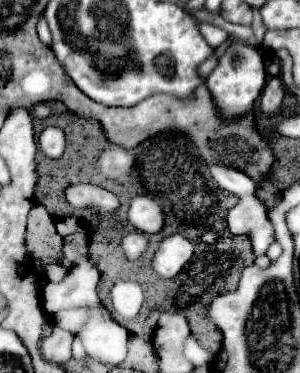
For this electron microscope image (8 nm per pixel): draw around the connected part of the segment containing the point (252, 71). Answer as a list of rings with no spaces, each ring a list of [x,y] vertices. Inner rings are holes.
[[[233,42],[225,50],[225,54],[219,58],[219,64],[215,66],[215,70],[209,74],[207,86],[209,86],[211,94],[215,96],[215,104],[217,104],[219,112],[225,118],[235,118],[235,116],[245,114],[247,110],[253,108],[257,96],[261,94],[261,90],[265,86],[265,68],[263,68],[261,54],[249,44]]]

